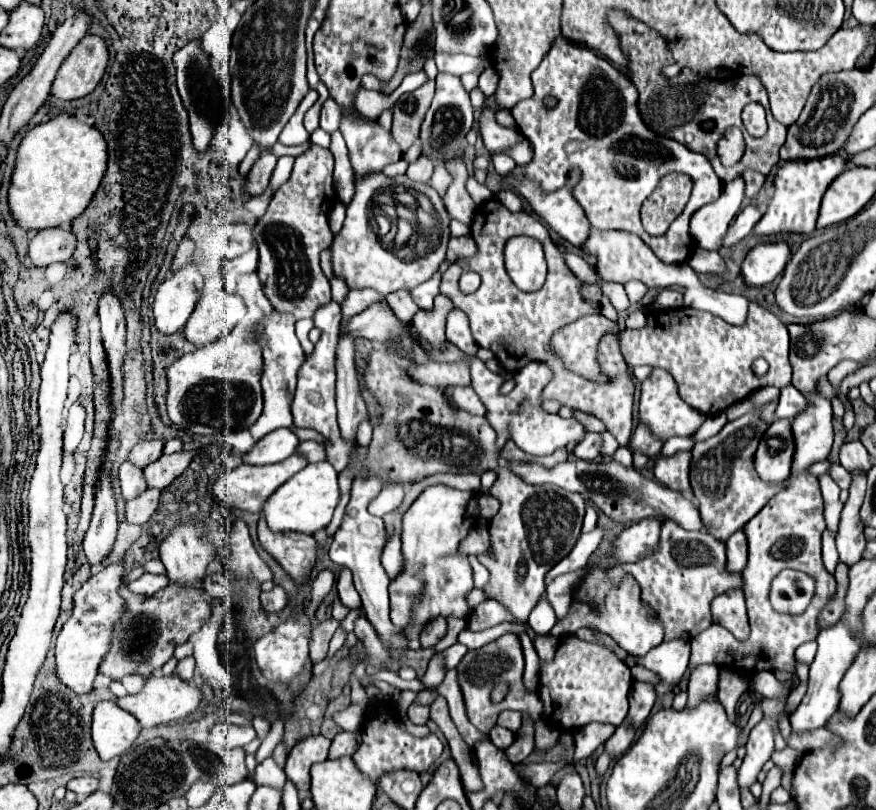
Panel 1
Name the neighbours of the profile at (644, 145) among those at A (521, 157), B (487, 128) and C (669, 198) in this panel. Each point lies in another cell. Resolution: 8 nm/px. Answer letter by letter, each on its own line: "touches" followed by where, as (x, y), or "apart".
A: touches (532, 151)
B: touches (520, 132)
C: touches (652, 192)

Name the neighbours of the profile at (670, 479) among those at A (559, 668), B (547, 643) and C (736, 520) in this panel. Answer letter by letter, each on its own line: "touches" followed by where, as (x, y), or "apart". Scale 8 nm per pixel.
A: apart
B: apart
C: touches (689, 472)

